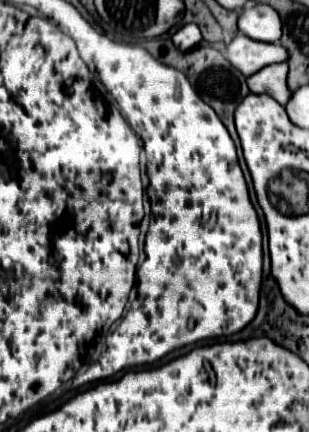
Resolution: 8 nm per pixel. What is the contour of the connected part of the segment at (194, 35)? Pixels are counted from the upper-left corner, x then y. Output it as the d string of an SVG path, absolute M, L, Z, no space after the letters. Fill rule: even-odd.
M183 24L175 34L173 34L173 44L187 52L187 50L193 50L199 42L201 42L201 32L199 32L199 26L197 24Z

